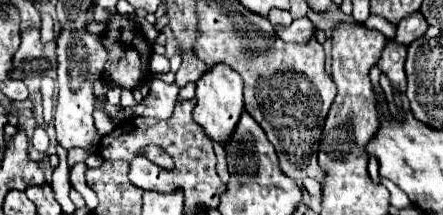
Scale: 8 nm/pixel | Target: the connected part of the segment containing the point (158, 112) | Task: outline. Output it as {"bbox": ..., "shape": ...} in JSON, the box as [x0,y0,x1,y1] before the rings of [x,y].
{"bbox":[132,78,178,120],"shape":[[[158,78],[148,80],[148,84],[150,84],[150,96],[144,98],[144,102],[140,106],[136,106],[136,112],[132,112],[132,114],[168,120],[174,112],[176,100],[178,100],[178,86],[166,84]]]}

